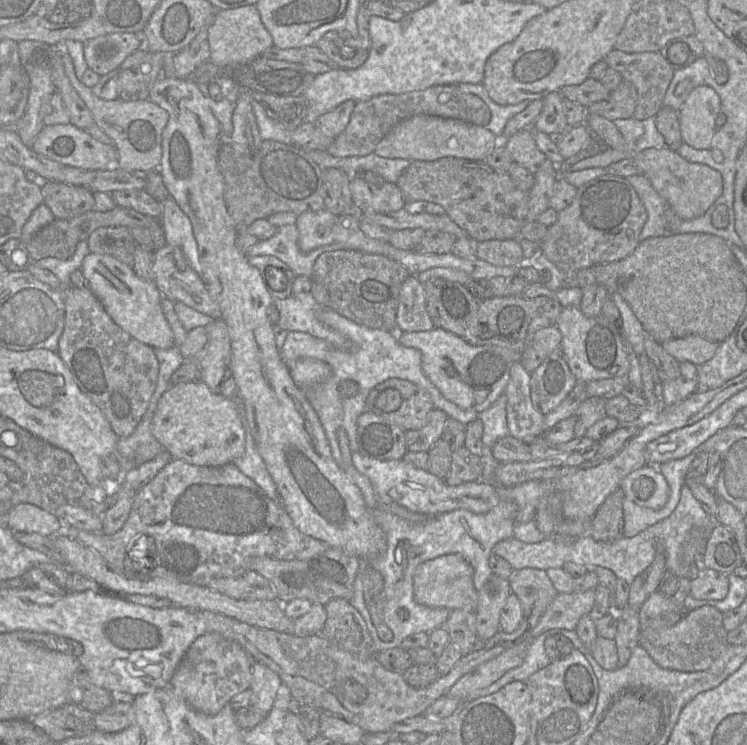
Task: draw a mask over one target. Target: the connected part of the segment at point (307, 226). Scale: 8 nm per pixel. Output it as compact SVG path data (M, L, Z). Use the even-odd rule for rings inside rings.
M327 209L299 214L295 225L299 230L300 250L307 253L318 247L334 243L332 229L337 218L337 215Z

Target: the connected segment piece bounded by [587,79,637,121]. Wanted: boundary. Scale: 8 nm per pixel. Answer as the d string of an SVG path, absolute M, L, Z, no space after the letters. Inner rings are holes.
M626 80L610 92L610 95L587 107L588 114L597 114L608 120L632 118L637 104L637 91L634 85Z

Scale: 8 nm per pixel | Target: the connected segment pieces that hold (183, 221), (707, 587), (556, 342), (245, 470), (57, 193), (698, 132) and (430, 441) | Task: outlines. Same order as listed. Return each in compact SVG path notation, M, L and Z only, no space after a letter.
M169 197L163 203L160 222L168 245L179 247L193 270L202 278L198 245L192 223L176 201Z
M700 567L691 580L690 596L697 600L722 600L729 591L728 575Z
M556 326L538 330L529 337L521 356L521 364L532 373L555 350L561 349L562 335Z
M246 414L241 416L241 422L245 431L245 452L233 463L244 475L251 478L271 499L282 504L278 488L257 451Z
M42 181L43 203L50 208L56 219L71 219L94 210L93 193L85 186L74 186L57 181Z
M697 86L678 113L682 141L695 149L708 149L716 132L715 119L721 114L720 98L716 91L710 86Z
M434 409L427 419L426 424L415 430L405 432L407 452L429 452L432 445L442 438L448 416L439 409Z

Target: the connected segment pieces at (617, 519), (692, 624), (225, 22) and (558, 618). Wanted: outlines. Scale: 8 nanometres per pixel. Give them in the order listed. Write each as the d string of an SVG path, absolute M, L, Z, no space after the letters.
M619 487L599 507L591 520L590 535L596 541L609 542L623 536L624 492Z
M712 606L687 611L674 625L655 630L640 631L641 645L661 668L682 672L707 670L729 645L722 613Z
M255 4L217 11L216 18L208 29L207 40L210 48L209 61L219 67L251 61L273 46L272 37L263 25Z
M595 590L558 593L531 632L531 642L553 629L575 630L579 619L588 615L595 603Z

